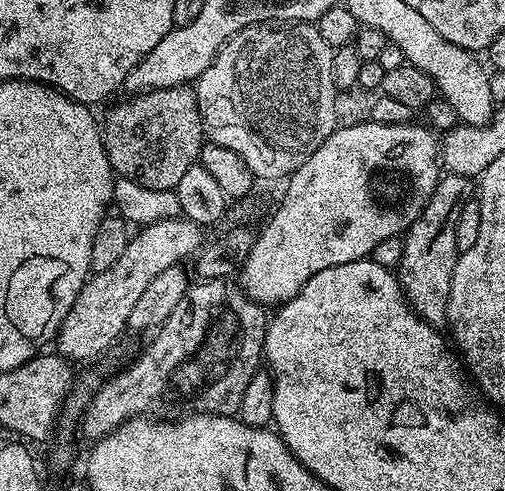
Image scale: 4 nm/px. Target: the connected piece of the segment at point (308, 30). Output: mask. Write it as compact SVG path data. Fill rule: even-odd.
M282 22L277 26L273 23L253 24L244 30L240 30L220 49L216 54L216 58L208 66L208 70L204 70L204 74L199 76L196 81L198 105L200 106L202 127L205 135L213 143L219 144L220 146L228 146L228 150L236 150L236 154L240 154L240 158L244 158L244 162L248 166L250 173L259 181L278 180L281 176L283 178L293 176L295 170L305 160L312 158L312 154L316 154L319 146L332 135L335 128L339 127L338 115L336 114L336 98L338 97L338 92L332 82L333 57L334 48L330 47L328 42L321 37L317 27L310 22Z

